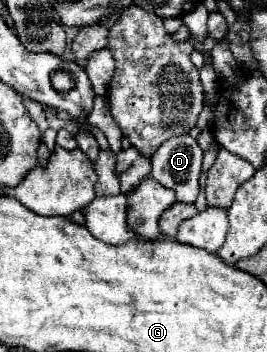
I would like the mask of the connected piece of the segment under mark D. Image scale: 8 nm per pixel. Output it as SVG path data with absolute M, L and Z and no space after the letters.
M190 134L176 136L162 144L152 160L152 176L164 188L174 190L178 202L194 204L200 192L200 172L202 148Z

